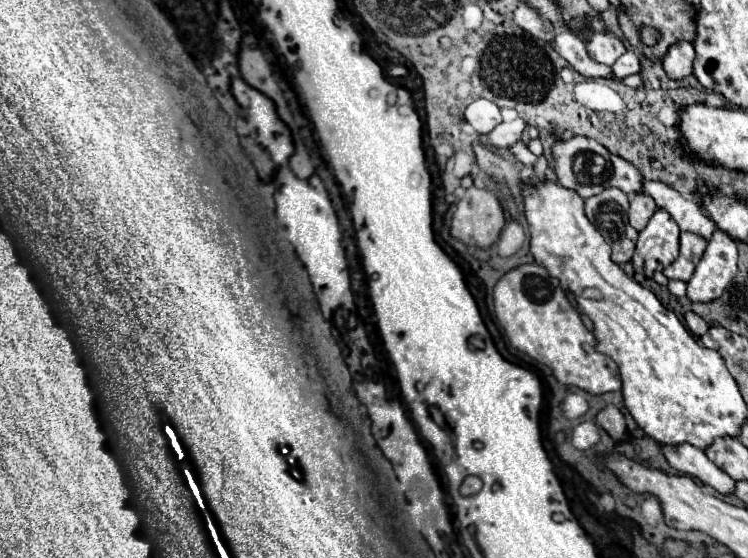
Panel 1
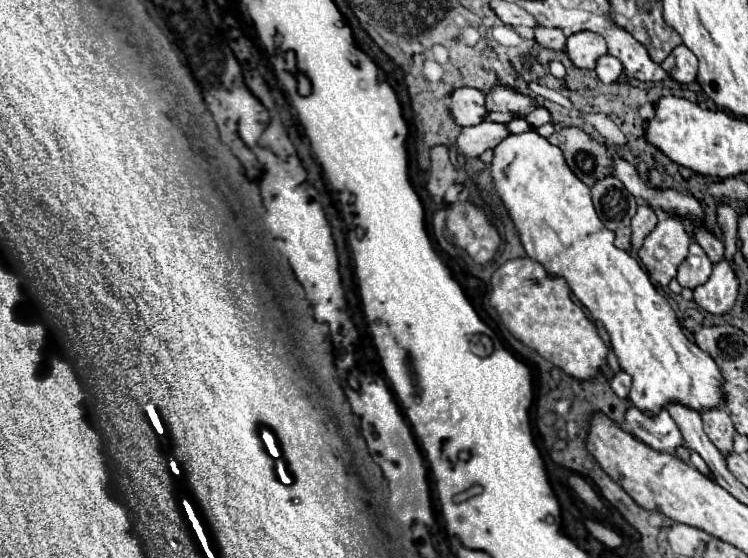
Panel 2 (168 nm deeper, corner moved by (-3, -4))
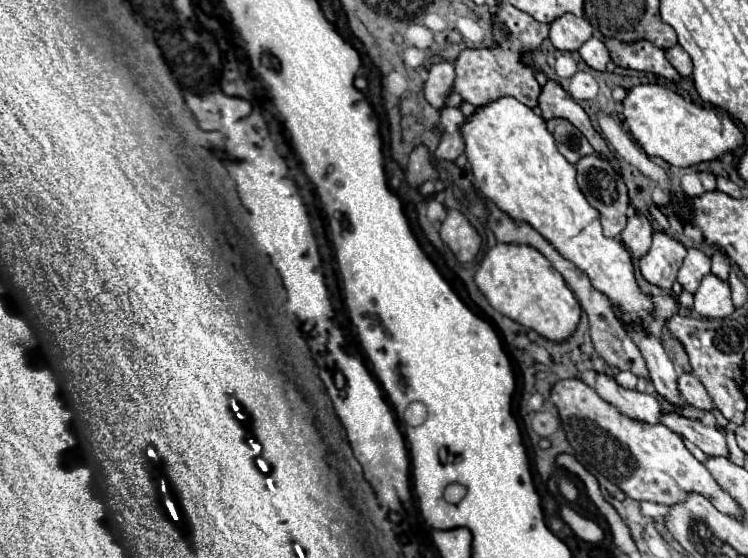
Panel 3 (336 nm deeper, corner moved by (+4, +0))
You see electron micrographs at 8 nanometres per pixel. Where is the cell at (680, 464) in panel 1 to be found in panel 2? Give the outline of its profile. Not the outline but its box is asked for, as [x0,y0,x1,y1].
[624,406,682,450]

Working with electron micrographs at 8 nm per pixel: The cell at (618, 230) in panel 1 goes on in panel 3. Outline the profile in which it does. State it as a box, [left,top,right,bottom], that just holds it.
[577,156,629,238]

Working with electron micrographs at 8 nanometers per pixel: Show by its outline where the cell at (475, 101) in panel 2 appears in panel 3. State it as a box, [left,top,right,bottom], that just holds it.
[425,62,453,110]

